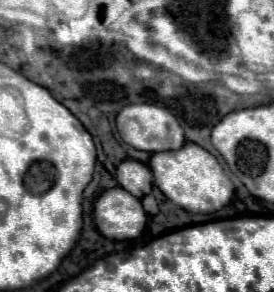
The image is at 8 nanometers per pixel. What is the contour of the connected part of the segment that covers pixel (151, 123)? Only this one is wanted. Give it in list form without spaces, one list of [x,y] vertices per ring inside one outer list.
[[[150,103],[126,105],[116,117],[116,129],[124,143],[148,153],[172,151],[184,145],[184,131],[176,117]]]

